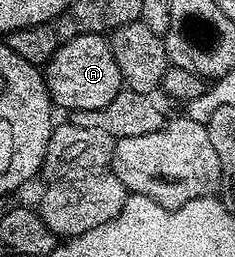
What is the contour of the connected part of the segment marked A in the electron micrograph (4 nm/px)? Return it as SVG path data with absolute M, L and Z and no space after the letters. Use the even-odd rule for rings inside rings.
M102 34L77 36L61 44L61 48L57 48L55 55L47 61L45 77L52 103L64 112L105 108L105 104L124 89L121 68L117 68L117 60L113 60L111 43Z

